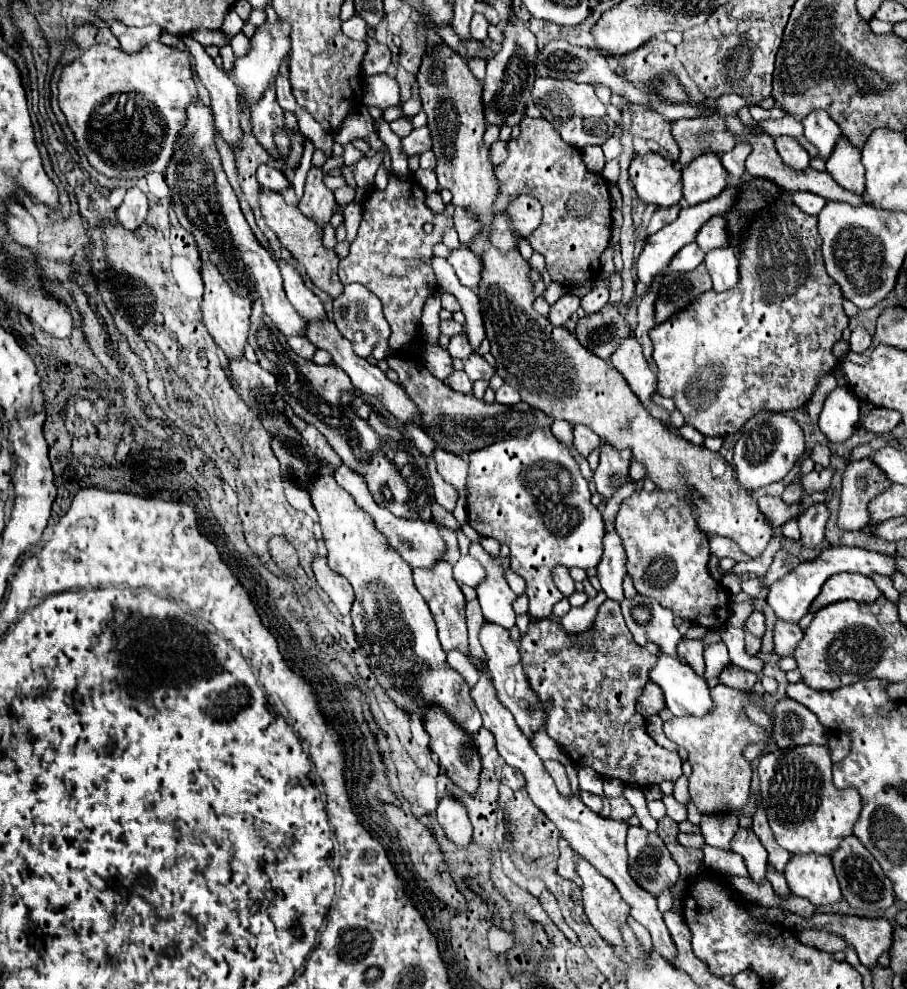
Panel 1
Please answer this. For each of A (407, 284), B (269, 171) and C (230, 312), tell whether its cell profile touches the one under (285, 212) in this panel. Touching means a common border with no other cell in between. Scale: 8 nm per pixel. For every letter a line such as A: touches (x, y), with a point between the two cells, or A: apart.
A: touches (337, 274)
B: touches (270, 190)
C: apart

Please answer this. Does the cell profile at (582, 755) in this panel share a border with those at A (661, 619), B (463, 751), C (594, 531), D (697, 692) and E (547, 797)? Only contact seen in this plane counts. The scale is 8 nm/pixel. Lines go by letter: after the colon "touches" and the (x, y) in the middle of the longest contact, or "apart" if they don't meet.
A: touches (632, 635)
B: apart
C: touches (539, 619)
D: touches (652, 668)
E: apart

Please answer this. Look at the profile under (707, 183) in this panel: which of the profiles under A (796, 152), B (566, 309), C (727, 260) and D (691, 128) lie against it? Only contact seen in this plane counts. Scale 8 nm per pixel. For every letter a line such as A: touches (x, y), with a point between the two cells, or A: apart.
A: apart
B: apart
C: apart
D: touches (699, 156)

